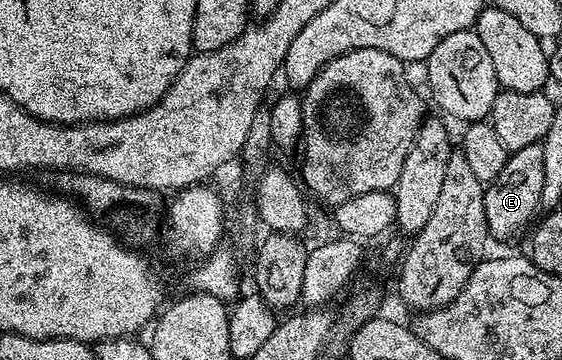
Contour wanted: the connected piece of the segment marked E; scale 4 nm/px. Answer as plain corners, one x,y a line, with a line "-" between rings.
543,143
522,146
522,150
508,154
506,166
502,166
498,178
494,178
484,189
486,226
488,235
493,241
508,240
519,228
527,229
533,223
532,218
540,208
542,182
546,182

